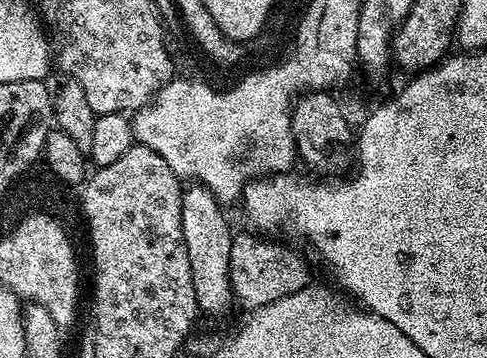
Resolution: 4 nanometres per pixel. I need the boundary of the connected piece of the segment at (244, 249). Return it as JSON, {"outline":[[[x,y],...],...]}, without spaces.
{"outline":[[[246,232],[233,235],[232,252],[229,254],[229,278],[238,306],[242,305],[246,307],[246,310],[262,308],[264,305],[270,305],[273,301],[279,301],[280,298],[302,292],[311,285],[308,264],[296,251],[282,244],[270,242],[268,238],[254,236]]]}

